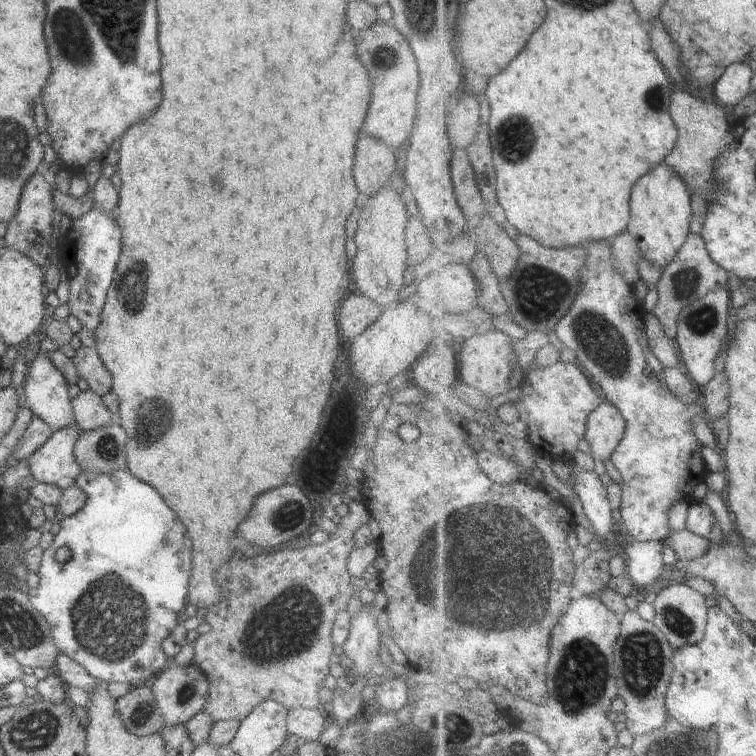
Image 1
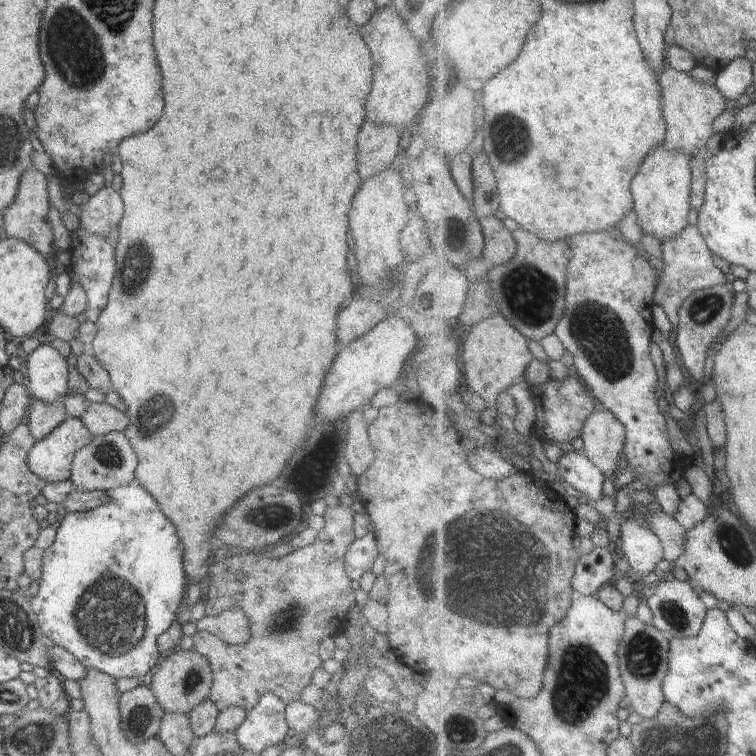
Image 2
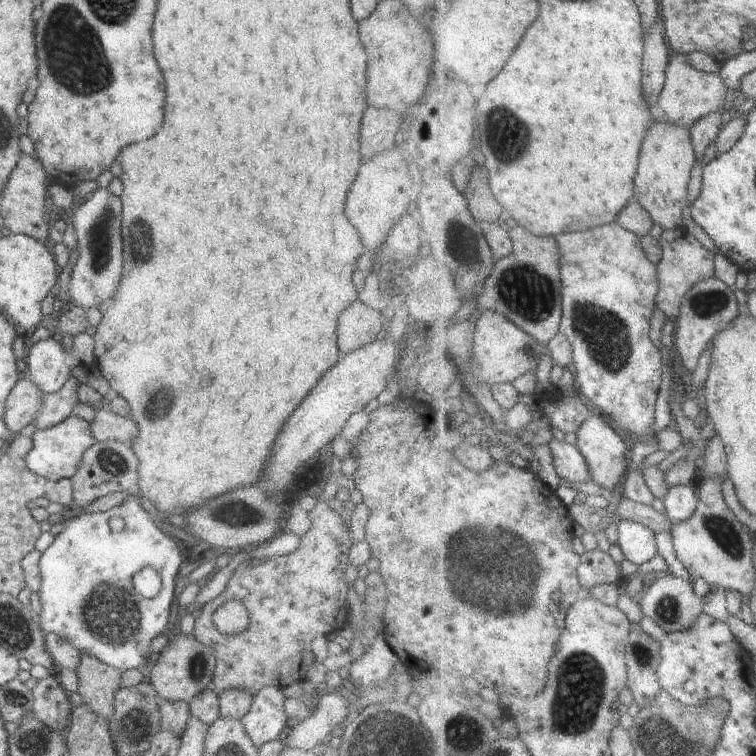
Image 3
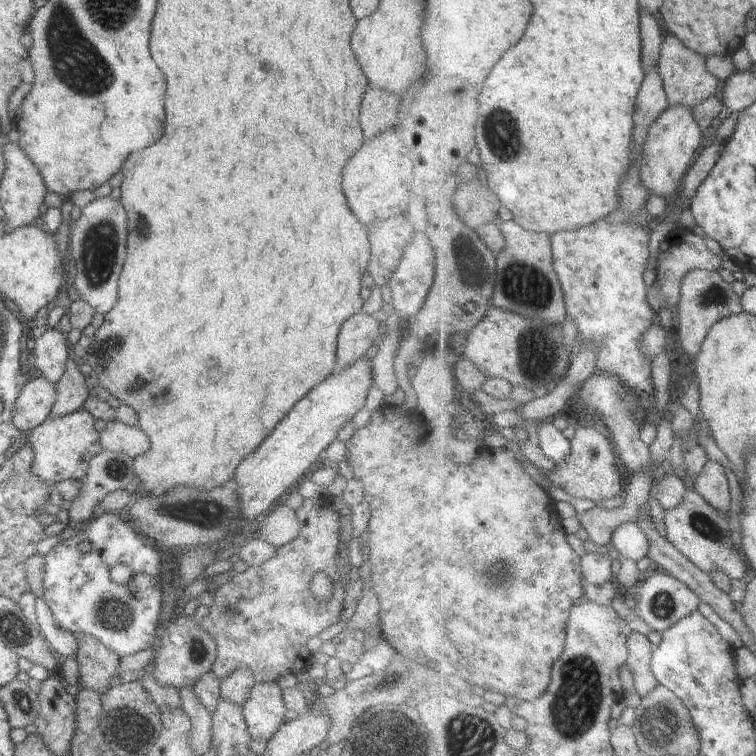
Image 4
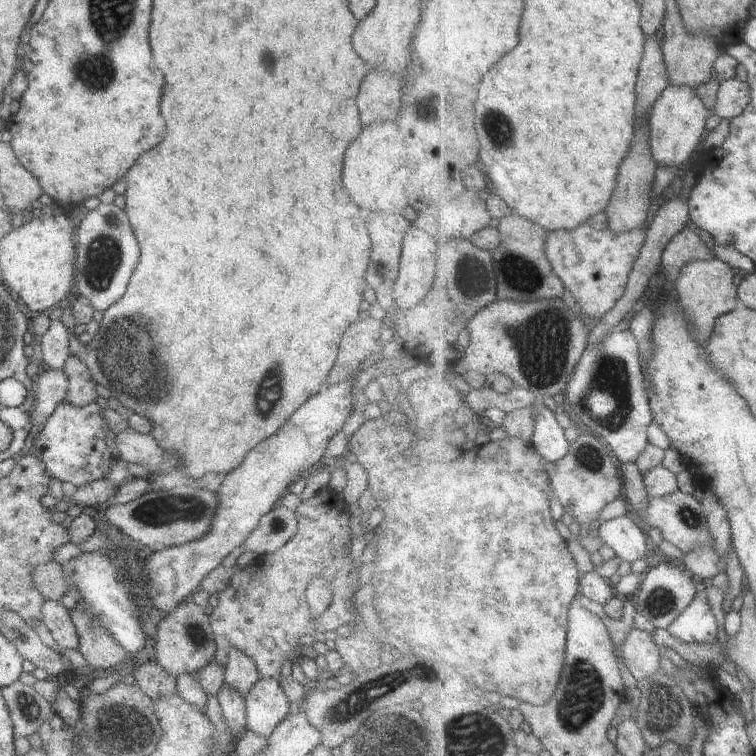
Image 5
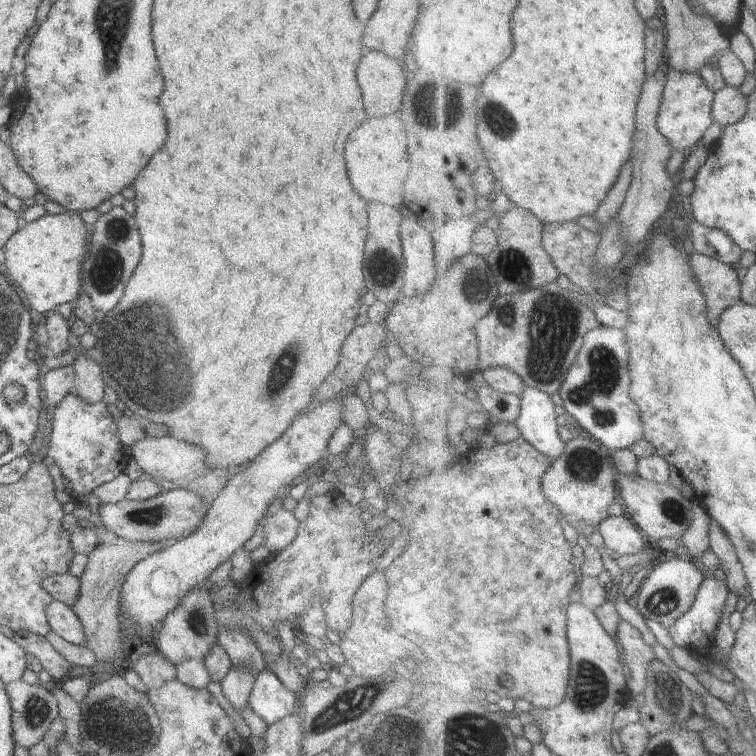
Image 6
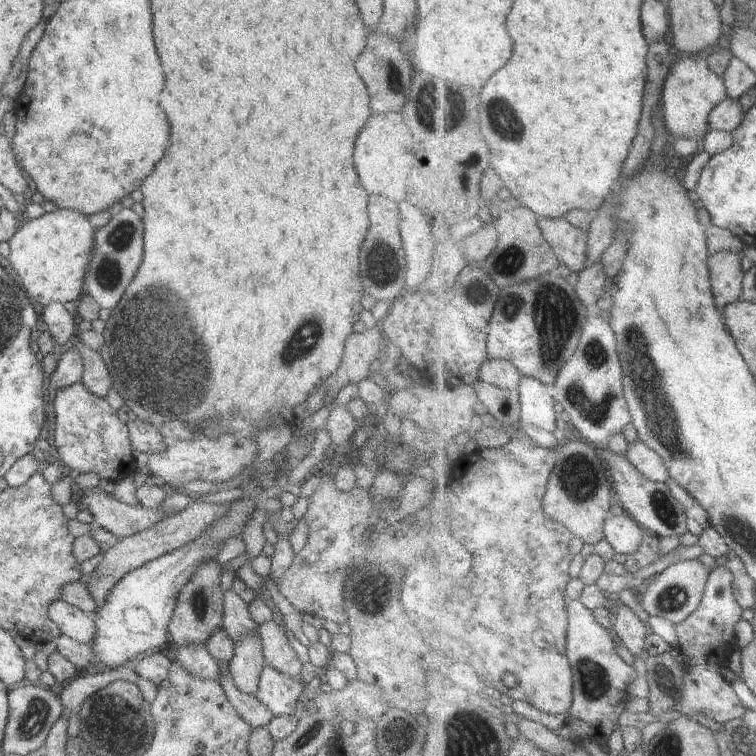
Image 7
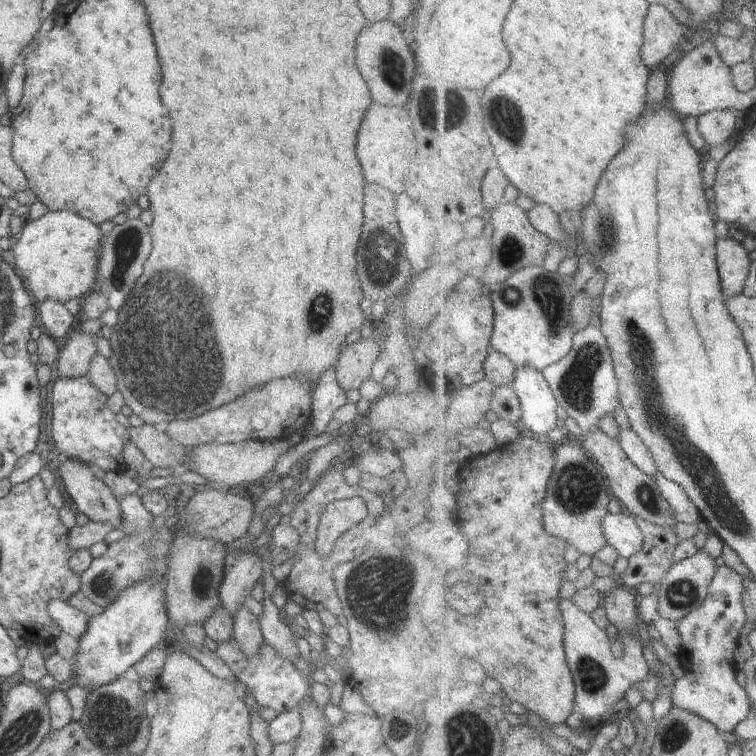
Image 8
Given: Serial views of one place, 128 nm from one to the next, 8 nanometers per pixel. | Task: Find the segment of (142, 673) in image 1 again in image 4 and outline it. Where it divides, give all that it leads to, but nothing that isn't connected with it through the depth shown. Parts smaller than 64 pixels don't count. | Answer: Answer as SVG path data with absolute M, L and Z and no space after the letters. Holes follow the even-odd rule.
M105 512L96 520L88 520L82 528L79 529L78 536L63 540L62 543L55 546L45 556L45 575L43 578L44 592L43 599L53 612L59 627L71 632L76 636L77 632L83 632L97 638L108 650L119 656L119 660L125 656L130 656L152 648L157 645L157 624L158 616L162 609L162 592L160 582L159 561L160 554L158 547L154 545L153 540L138 532L136 528L127 520L123 513ZM84 540L90 540L94 544L92 550L88 553L82 552L78 544ZM126 563L131 570L143 569L155 574L154 581L157 583L154 591L149 591L143 595L134 590L132 584L118 585L110 578L110 570L115 564Z

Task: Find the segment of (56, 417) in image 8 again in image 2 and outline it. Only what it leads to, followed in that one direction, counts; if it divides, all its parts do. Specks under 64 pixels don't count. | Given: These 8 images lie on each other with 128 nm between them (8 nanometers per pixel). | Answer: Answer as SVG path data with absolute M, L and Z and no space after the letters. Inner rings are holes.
M80 418L66 419L48 436L35 441L28 451L27 465L47 483L68 481L75 452L85 447L93 436Z

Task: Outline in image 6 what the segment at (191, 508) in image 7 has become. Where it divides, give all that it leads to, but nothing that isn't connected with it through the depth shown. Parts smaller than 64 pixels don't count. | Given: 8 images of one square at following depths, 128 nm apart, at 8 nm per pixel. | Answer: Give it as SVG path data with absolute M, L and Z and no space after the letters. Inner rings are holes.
M122 540L116 542L102 542L89 555L88 563L84 572L79 576L80 590L78 600L71 606L71 609L80 619L85 628L87 646L95 655L98 661L108 662L116 656L120 650L120 638L122 629L118 621L119 603L121 598L121 586L125 576L148 555L157 553L166 548L168 542L151 543Z

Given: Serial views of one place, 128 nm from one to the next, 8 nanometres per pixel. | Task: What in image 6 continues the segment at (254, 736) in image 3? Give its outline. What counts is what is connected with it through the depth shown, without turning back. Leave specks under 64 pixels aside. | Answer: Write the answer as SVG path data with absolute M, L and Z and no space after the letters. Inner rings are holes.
M264 669L255 678L248 705L268 726L299 713L299 698L272 671Z

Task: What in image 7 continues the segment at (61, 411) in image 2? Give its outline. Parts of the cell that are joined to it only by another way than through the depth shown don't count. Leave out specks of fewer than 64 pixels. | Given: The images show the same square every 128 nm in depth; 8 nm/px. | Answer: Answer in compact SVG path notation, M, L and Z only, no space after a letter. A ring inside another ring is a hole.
M77 337L69 344L83 358L82 384L93 394L105 398L113 387L113 382L107 369L107 364L99 352L80 342Z

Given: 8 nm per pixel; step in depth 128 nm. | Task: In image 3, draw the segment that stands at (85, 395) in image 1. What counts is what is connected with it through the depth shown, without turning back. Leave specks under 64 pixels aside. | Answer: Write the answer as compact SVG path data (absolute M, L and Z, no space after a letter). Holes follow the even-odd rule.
M107 408L96 411L91 431L98 443L118 441L129 447L139 433L137 424L131 418L112 414Z

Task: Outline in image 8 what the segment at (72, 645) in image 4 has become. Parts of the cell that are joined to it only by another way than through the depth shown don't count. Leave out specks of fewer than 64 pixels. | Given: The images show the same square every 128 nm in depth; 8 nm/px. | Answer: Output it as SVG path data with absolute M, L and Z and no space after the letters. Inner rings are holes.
M52 599L47 604L48 614L51 619L61 628L62 632L68 633L77 641L84 636L87 629L89 617L73 607L67 601Z

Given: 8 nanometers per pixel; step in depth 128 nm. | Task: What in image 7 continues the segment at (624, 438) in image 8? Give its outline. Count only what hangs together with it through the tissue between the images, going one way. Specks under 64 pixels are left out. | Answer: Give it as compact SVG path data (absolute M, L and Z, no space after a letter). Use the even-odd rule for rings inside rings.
M642 439L633 442L627 452L628 458L632 464L647 476L648 479L667 483L672 478L669 466L657 450L654 450Z

